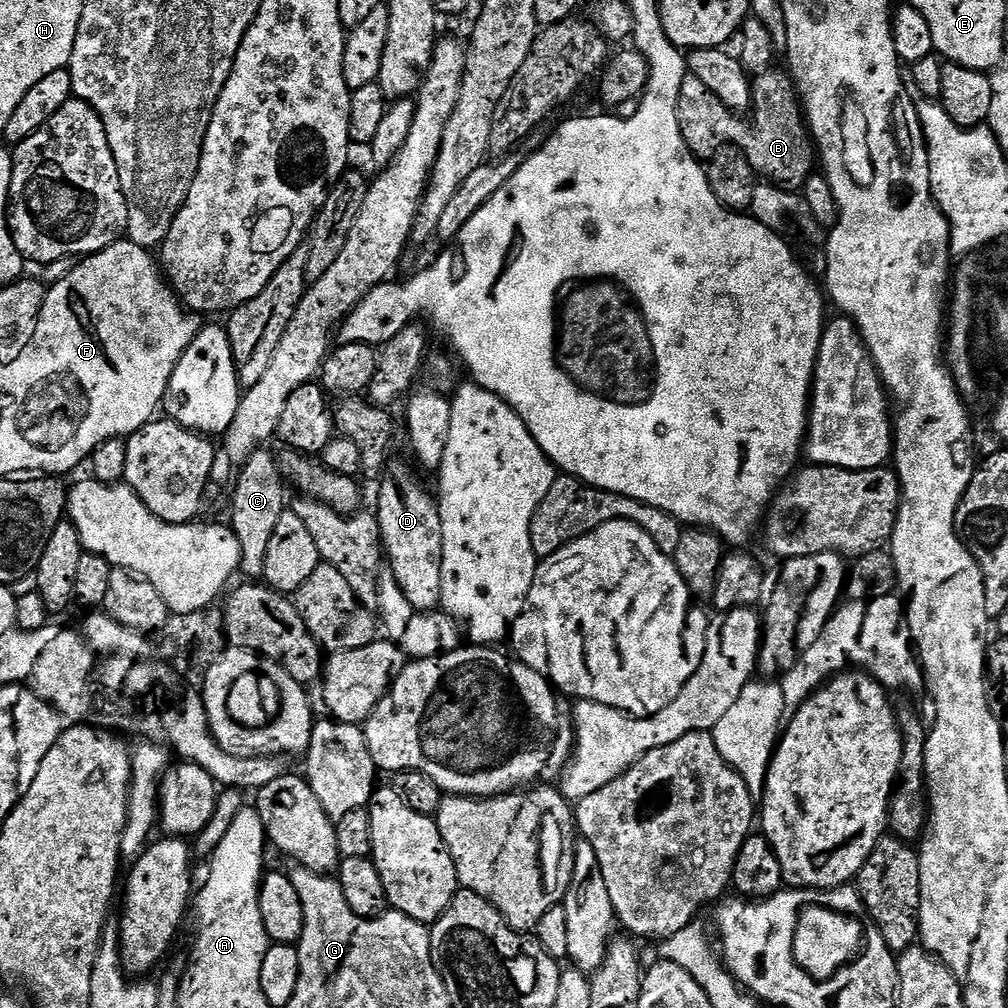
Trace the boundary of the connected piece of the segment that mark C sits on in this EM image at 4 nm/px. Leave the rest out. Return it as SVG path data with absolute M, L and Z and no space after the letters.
M267 447L260 448L254 454L250 454L248 461L239 468L235 477L232 488L232 520L230 527L233 534L238 538L240 547L240 572L248 575L248 578L260 578L264 574L264 559L266 550L270 547L270 537L274 535L274 526L278 526L278 518L286 511L286 500L284 504L284 488L286 481L284 473L280 471L280 461L275 455L268 453Z

